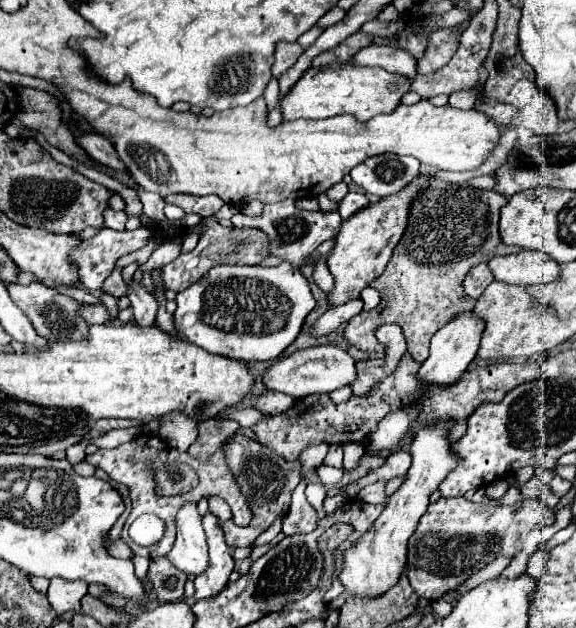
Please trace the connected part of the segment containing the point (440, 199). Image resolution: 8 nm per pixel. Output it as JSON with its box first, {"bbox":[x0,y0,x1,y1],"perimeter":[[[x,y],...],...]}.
{"bbox":[344,180,512,364],"perimeter":[[[432,180],[432,184],[412,200],[408,226],[394,248],[392,260],[370,284],[380,292],[382,302],[374,310],[360,312],[360,316],[348,322],[344,332],[348,342],[364,352],[384,352],[384,346],[380,346],[374,336],[374,326],[394,322],[402,326],[408,352],[422,364],[428,358],[428,342],[432,334],[436,334],[436,330],[440,330],[440,326],[454,314],[474,310],[476,300],[464,294],[462,278],[476,266],[476,260],[484,262],[486,256],[488,262],[498,256],[498,252],[500,256],[512,252],[512,246],[502,244],[498,236],[498,216],[506,202],[508,198],[494,190]]]}

